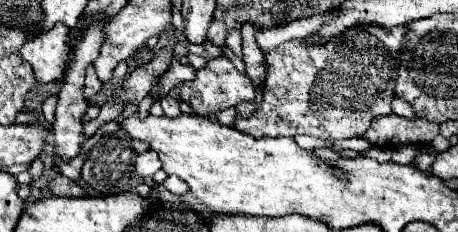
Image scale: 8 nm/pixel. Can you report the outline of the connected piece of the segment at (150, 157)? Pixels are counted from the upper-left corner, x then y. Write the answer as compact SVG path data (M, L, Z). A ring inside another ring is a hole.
M148 149L148 151L144 151L144 153L138 155L138 159L136 159L136 171L138 171L138 175L150 177L150 175L154 175L158 169L162 169L162 163L160 163L156 151Z

